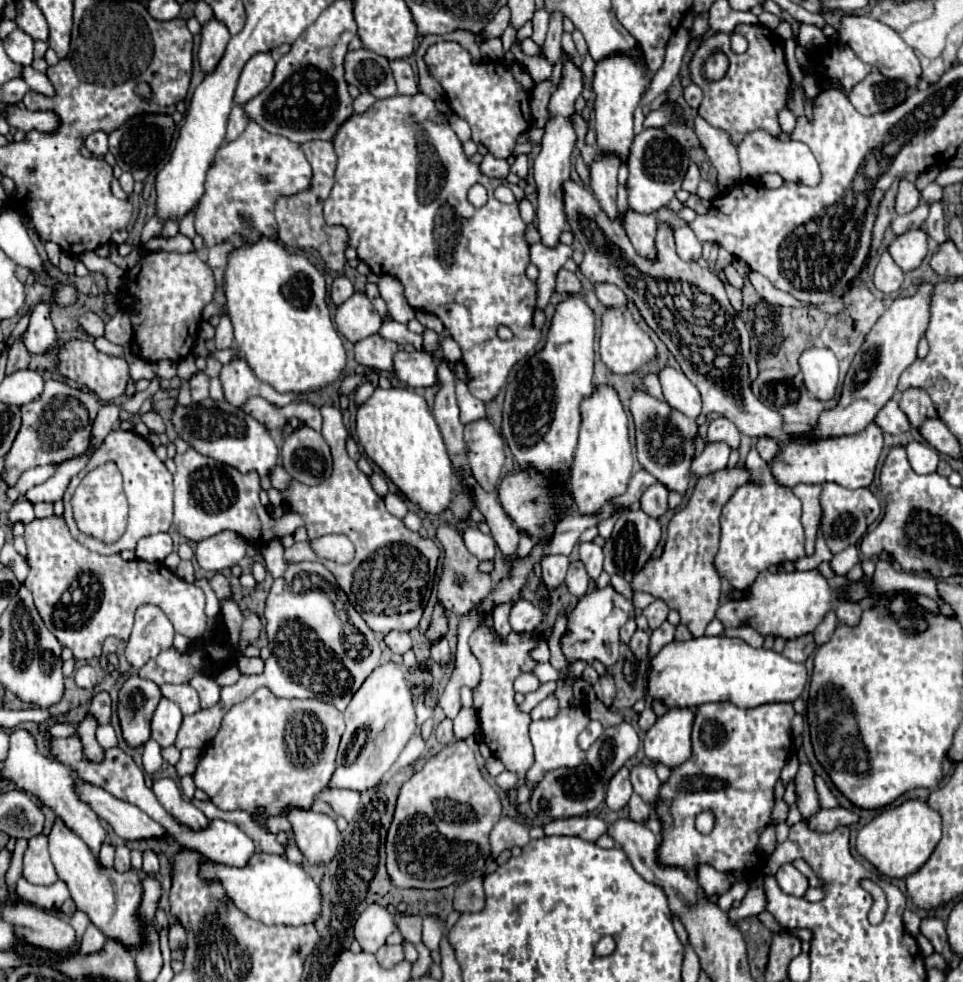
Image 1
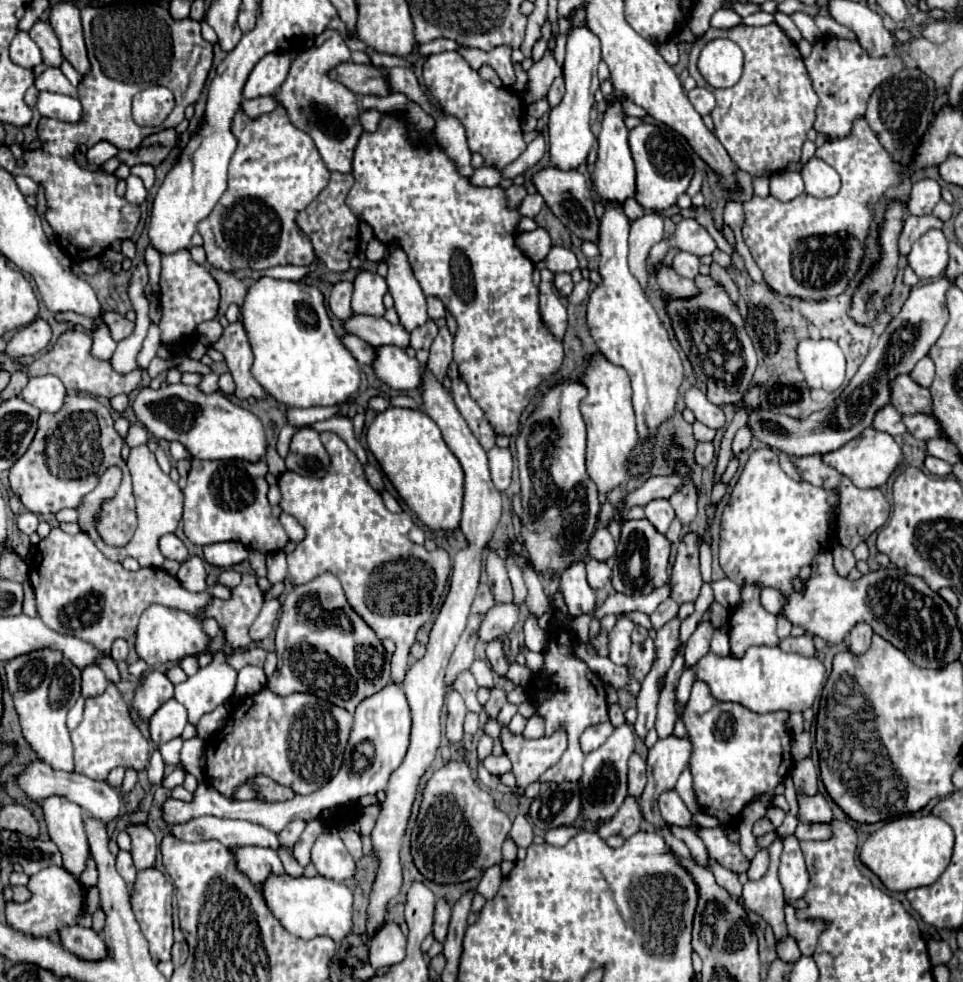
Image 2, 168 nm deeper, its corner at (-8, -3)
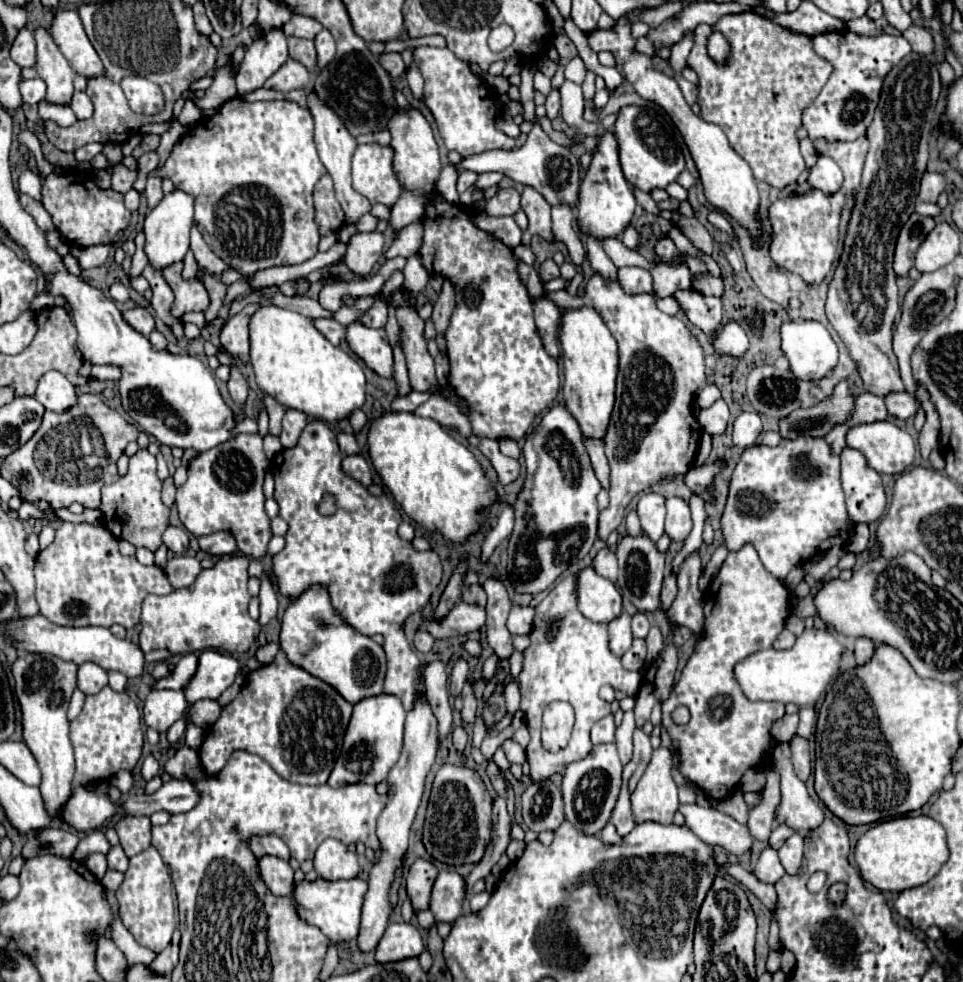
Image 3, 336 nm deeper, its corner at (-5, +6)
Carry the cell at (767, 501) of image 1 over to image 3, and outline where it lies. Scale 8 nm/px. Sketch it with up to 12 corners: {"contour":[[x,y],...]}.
{"contour":[[823,438],[749,446],[721,526],[785,580],[855,524]]}

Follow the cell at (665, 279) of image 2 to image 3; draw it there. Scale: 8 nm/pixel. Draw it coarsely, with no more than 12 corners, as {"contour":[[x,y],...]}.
{"contour":[[677,292],[689,322],[705,334],[723,326],[719,298]]}

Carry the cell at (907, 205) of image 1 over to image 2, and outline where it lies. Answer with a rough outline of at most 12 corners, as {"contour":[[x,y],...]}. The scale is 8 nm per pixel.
{"contour":[[932,179],[912,185],[906,209],[928,215],[940,201],[940,185]]}

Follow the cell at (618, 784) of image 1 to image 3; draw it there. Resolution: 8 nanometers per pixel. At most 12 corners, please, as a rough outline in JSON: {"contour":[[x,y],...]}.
{"contour":[[633,712],[617,726],[615,744],[623,764],[631,760]]}

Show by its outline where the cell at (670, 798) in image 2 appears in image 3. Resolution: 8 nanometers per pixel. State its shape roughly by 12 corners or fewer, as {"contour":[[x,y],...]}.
{"contour":[[681,804],[687,826],[711,846],[749,852],[745,824],[711,806]]}

